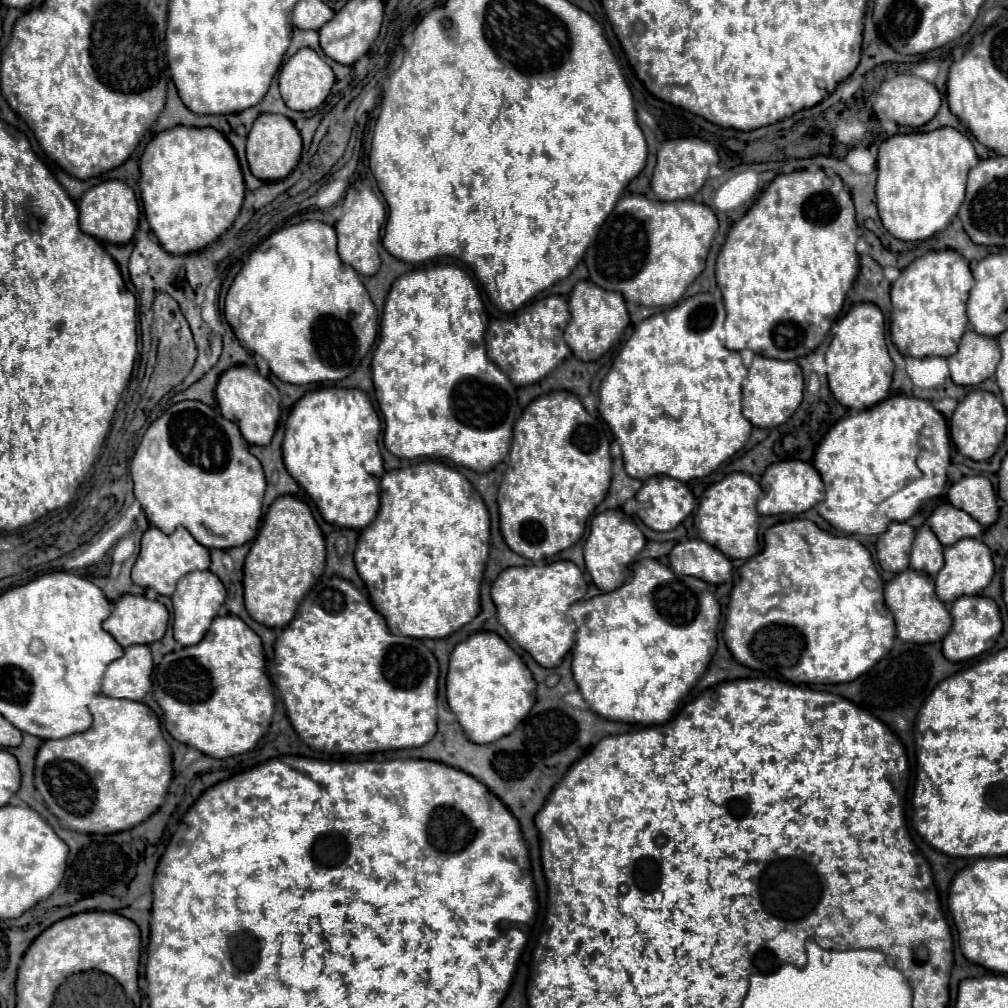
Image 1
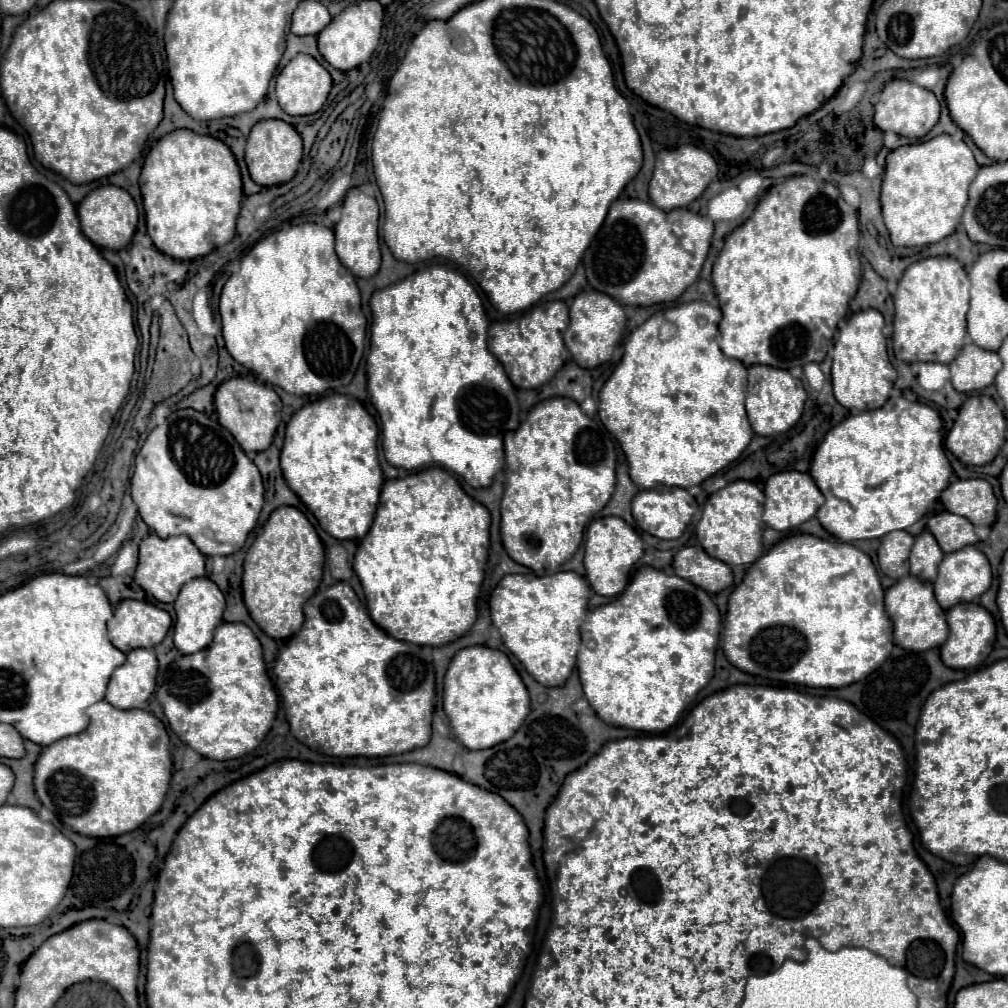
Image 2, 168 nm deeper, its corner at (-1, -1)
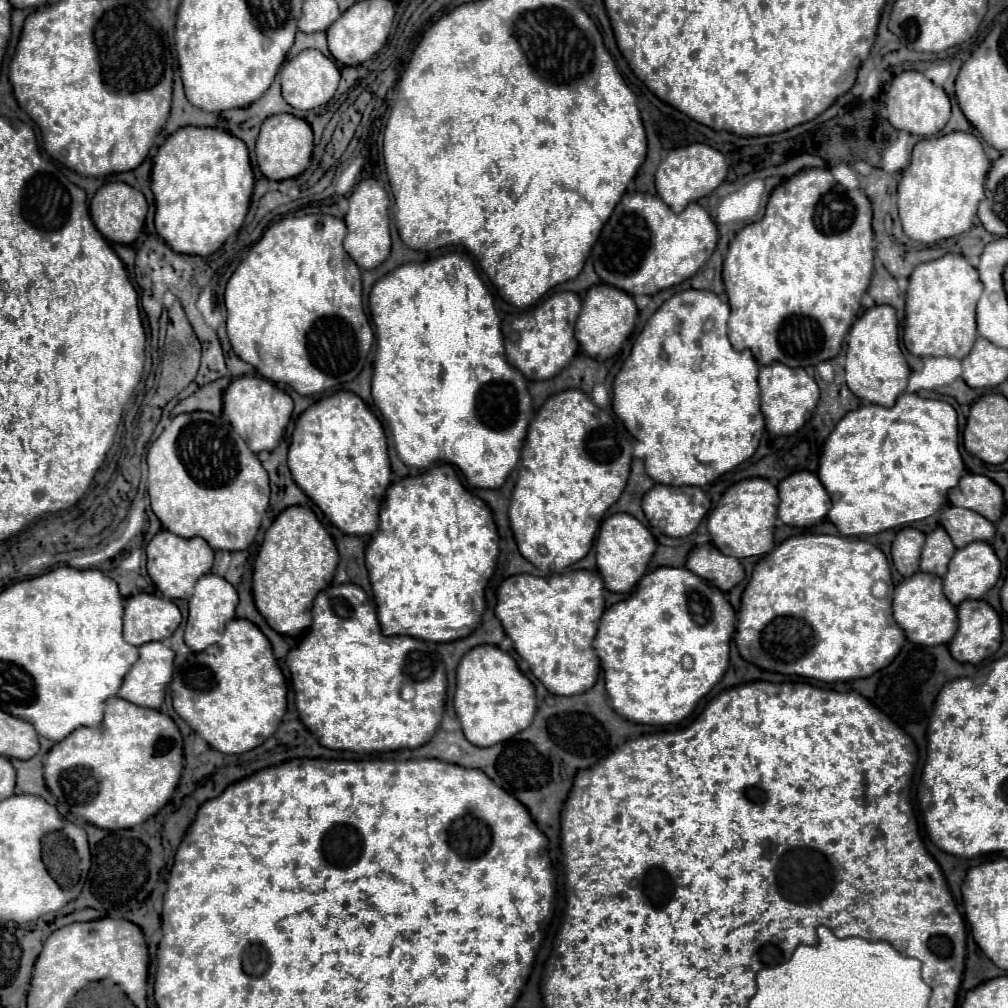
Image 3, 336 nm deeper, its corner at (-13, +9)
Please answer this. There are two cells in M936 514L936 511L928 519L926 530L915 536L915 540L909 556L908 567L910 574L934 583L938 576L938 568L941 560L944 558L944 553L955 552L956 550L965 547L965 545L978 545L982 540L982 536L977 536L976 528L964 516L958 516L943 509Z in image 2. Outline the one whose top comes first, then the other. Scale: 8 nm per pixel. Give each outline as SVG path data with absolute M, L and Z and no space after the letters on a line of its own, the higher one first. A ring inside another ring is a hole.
M943 509L936 511L928 519L926 530L929 530L943 553L951 553L965 547L965 545L978 545L982 536L977 536L976 528L964 516L958 516Z
M923 530L915 536L909 556L910 574L934 583L944 553L941 551L935 536L929 530Z

